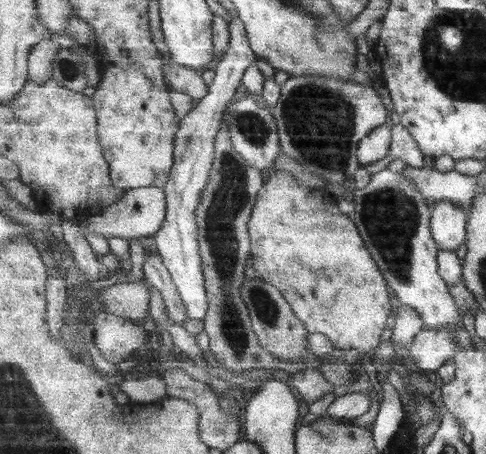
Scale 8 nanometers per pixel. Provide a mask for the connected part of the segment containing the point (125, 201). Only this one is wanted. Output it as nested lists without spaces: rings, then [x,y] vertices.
[[[141,187],[128,190],[121,196],[121,199],[109,205],[98,215],[80,217],[80,220],[73,220],[79,224],[79,232],[95,232],[109,238],[116,236],[119,238],[136,238],[138,240],[150,241],[153,236],[163,227],[167,214],[167,199],[164,188],[161,187]]]

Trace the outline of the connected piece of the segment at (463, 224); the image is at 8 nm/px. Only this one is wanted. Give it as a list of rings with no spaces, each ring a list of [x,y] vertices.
[[[439,201],[434,205],[431,230],[441,250],[455,252],[467,240],[467,211],[453,201]]]

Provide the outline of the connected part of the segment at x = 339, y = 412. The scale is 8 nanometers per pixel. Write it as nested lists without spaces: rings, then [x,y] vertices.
[[[361,391],[357,393],[347,392],[340,397],[335,397],[327,411],[321,416],[334,421],[341,420],[341,422],[345,422],[363,416],[369,410],[371,410],[371,396],[369,396],[369,393],[364,394]]]

